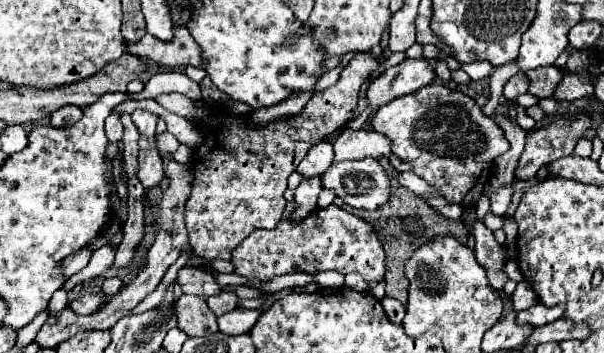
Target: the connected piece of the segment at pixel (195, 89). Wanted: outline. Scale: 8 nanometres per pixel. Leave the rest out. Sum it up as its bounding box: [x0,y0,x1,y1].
[134,71,200,99]

